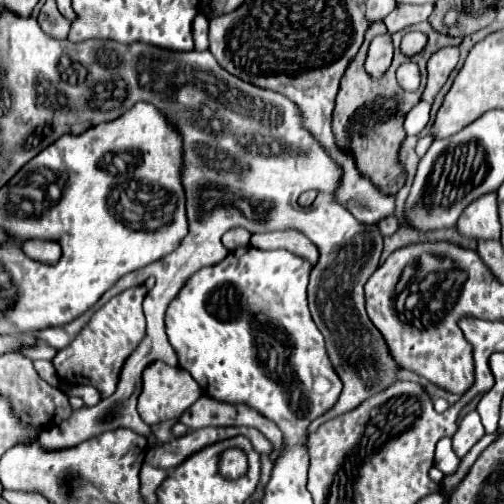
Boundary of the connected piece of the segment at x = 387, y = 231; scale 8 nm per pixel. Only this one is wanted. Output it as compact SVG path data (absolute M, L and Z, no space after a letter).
M389 215L389 217L381 219L381 221L377 221L377 223L375 223L375 227L379 229L381 237L383 237L383 239L387 239L387 237L391 237L393 233L397 233L397 231L401 229L401 223L399 223L399 219L397 219L395 215Z

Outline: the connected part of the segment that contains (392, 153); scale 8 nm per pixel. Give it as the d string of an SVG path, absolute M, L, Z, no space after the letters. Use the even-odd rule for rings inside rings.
M427 21L425 23L417 23L417 25L411 25L407 27L405 31L397 31L393 33L393 43L395 43L395 59L393 59L393 93L389 93L389 69L387 73L381 77L381 79L371 79L371 75L365 71L365 58L367 57L369 43L375 35L385 35L387 33L387 27L383 23L373 23L367 33L365 33L365 39L363 39L363 45L361 49L357 51L357 55L351 59L351 63L347 65L345 69L345 75L341 77L341 87L339 87L339 93L337 93L337 101L335 101L335 109L333 109L333 119L331 119L331 127L333 127L333 137L335 137L335 143L337 147L343 151L343 153L349 153L353 155L355 163L357 163L357 169L363 177L367 177L381 193L385 195L395 195L397 189L403 185L403 173L397 165L397 155L399 155L399 149L401 149L401 143L405 139L405 131L403 131L403 119L405 119L405 113L409 113L409 109L421 99L421 93L423 93L423 85L425 85L425 63L427 63L427 51L429 55L433 55L437 49L441 47L447 47L447 45L459 45L461 39L453 39L453 37L447 37L447 35L441 35L437 33ZM407 31L421 31L427 35L427 45L423 51L419 51L417 55L413 57L407 57L401 53L399 49L399 41L401 37L407 33ZM405 61L415 61L421 69L421 87L417 91L403 91L397 81L395 81L395 71L401 63Z

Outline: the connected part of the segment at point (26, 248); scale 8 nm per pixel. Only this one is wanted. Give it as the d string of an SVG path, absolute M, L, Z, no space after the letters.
M27 241L23 245L23 253L39 263L47 263L47 265L55 265L57 259L61 257L59 245L51 243L51 241Z

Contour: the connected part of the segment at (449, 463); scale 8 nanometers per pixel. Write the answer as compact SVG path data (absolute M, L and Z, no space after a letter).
M443 437L443 439L437 443L437 449L435 449L435 465L437 465L437 467L449 467L449 471L443 471L445 475L457 471L457 467L459 467L459 457L455 457L455 453L453 453L453 449L451 449L451 439L449 439L449 437Z

